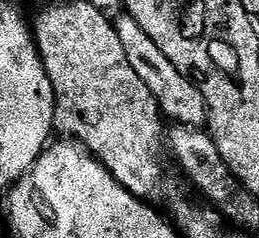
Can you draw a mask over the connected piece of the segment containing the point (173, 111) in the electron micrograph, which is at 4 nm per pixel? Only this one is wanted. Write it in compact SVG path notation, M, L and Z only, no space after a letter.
M123 17L123 20L115 23L115 31L121 37L121 45L125 45L125 53L137 77L145 81L149 93L153 93L153 97L159 102L160 112L168 120L176 119L176 124L192 129L202 128L207 121L207 103L199 92L199 86L175 68L173 61L169 61L169 57L165 57L165 53L157 49L155 42L148 37L145 29L141 29L141 25L137 25L135 19Z

